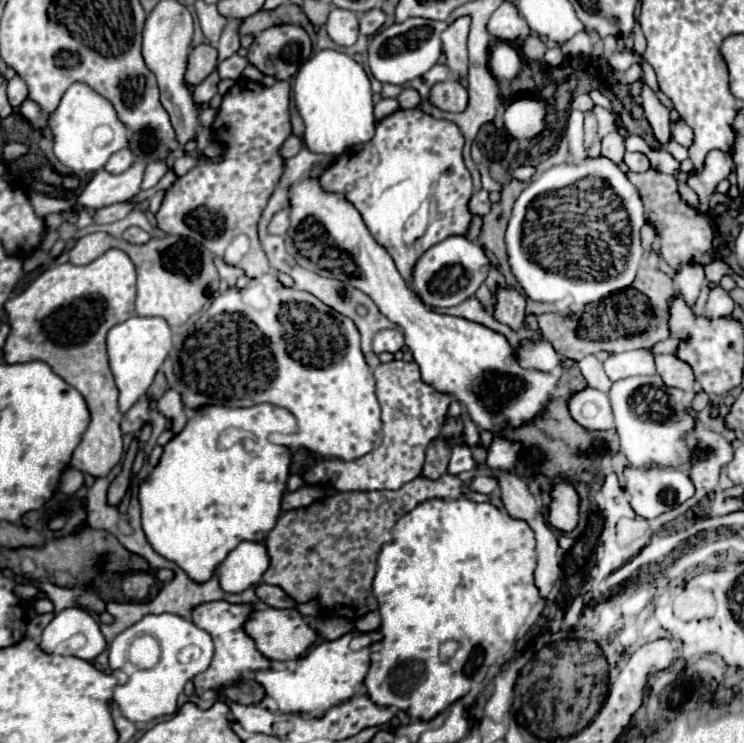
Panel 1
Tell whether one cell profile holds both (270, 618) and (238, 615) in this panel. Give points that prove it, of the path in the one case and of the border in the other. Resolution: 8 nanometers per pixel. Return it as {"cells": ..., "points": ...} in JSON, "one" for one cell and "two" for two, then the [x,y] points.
{"cells":"two","points":[[256,608],[248,622],[246,622],[245,631],[254,639],[256,648],[266,658],[275,663]]}

